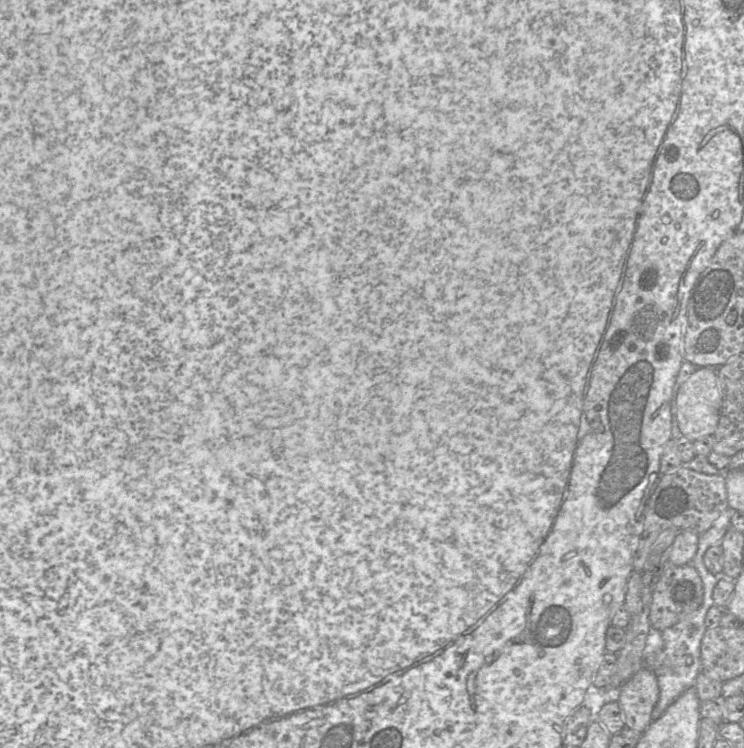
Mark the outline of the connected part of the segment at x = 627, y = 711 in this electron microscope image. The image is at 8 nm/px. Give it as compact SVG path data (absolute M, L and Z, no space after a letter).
M641 668L619 688L617 701L623 711L625 728L645 732L653 721L653 710L659 699L659 686L656 675L650 668Z

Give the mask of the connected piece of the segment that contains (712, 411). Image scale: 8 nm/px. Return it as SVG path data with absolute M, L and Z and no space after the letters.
M699 367L679 388L676 396L677 422L680 431L687 439L696 441L712 435L720 417L722 389L715 369L718 367Z

